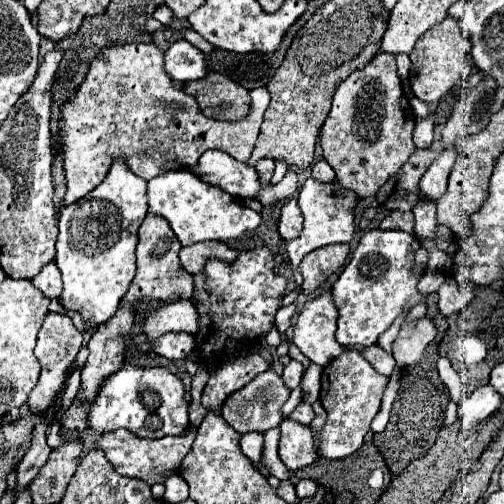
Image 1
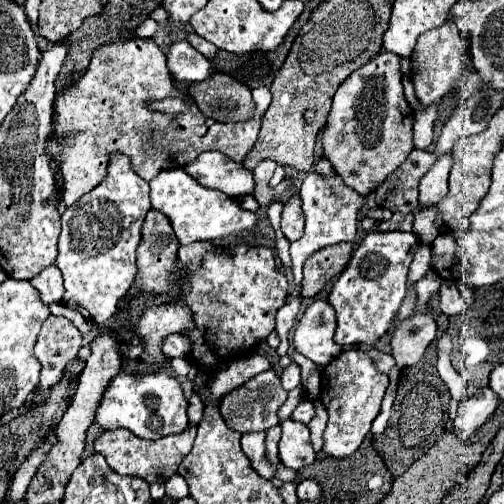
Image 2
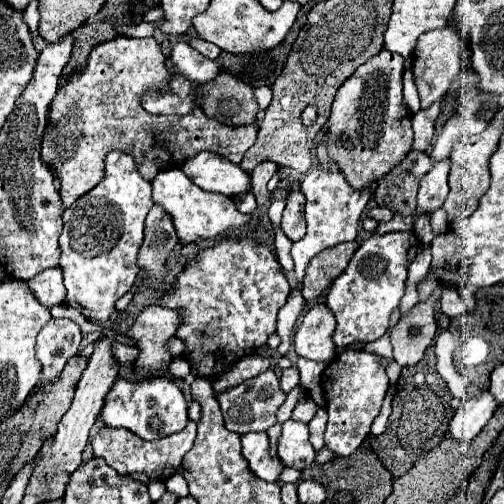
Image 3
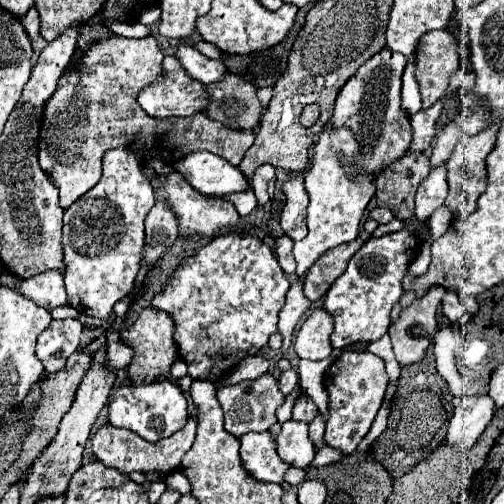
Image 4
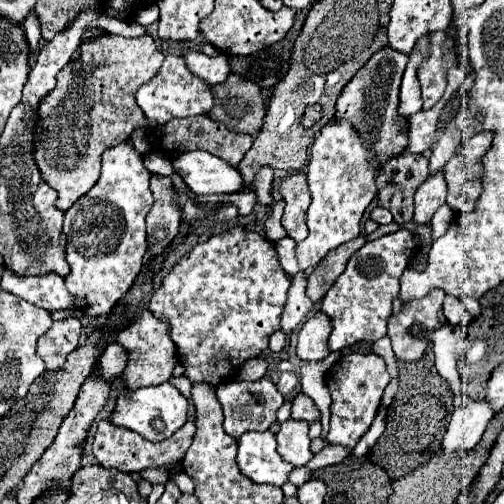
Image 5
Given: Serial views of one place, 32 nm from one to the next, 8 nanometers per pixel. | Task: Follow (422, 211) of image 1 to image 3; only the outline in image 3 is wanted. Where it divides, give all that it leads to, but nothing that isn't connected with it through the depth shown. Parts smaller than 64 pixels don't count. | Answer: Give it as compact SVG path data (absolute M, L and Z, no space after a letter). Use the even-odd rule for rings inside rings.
M430 212L428 214L416 214L416 218L414 218L414 234L424 244L430 244L434 240L434 230L430 226L430 218L432 218Z

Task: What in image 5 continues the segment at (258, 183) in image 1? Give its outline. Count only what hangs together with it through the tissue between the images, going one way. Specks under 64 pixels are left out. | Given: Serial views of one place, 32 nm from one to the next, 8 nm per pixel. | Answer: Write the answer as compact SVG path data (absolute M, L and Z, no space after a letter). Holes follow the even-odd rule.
M204 150L180 154L172 160L174 172L182 176L186 186L196 194L232 194L244 190L238 168Z

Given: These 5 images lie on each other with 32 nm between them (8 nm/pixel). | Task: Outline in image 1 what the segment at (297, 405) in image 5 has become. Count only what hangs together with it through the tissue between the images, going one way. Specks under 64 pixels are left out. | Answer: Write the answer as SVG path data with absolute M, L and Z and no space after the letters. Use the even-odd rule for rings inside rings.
M300 402L300 404L296 406L296 410L294 410L288 418L290 418L290 420L294 420L294 422L300 422L300 424L310 426L310 422L314 420L314 410L312 410L312 406L310 406L310 404Z

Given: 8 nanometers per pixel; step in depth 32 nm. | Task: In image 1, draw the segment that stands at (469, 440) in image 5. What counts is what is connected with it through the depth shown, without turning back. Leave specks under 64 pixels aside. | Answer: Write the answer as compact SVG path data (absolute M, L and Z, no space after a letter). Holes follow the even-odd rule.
M490 384L476 388L470 396L466 396L462 400L456 426L460 430L470 430L476 422L480 422L480 420L488 418L492 412L496 412L500 402L502 402L502 396Z

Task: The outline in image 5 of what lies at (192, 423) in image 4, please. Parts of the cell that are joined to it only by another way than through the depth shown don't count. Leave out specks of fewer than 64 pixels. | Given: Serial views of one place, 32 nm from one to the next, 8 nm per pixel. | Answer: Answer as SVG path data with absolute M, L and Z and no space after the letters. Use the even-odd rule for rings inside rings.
M102 420L102 422L98 422L92 452L94 452L94 456L98 458L98 462L104 468L116 468L116 470L128 472L128 474L130 472L144 472L148 468L174 468L174 466L178 466L182 462L184 452L188 450L188 444L192 444L194 432L196 432L194 420L188 420L180 428L180 432L176 432L172 438L152 444L152 442L144 440L140 434L136 434L136 432L132 432L128 428L120 428L120 426L110 424L108 420Z

